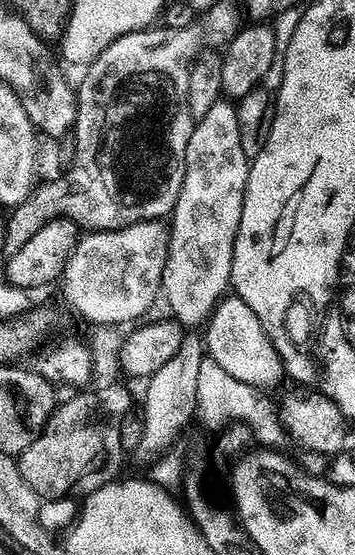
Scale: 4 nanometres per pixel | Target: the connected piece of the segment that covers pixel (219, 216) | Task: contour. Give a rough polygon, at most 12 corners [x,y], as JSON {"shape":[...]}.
{"shape":[[225,97],[192,126],[161,293],[204,324],[250,162]]}

